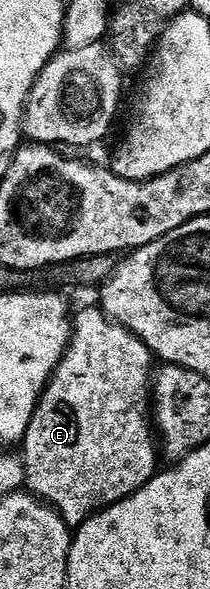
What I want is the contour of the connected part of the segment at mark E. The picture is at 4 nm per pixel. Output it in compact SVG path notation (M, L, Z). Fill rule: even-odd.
M99 305L75 311L68 350L40 396L22 443L27 489L40 501L53 506L69 528L82 525L107 506L128 498L158 473L158 438L150 417L152 362L154 355L147 344L109 318Z

